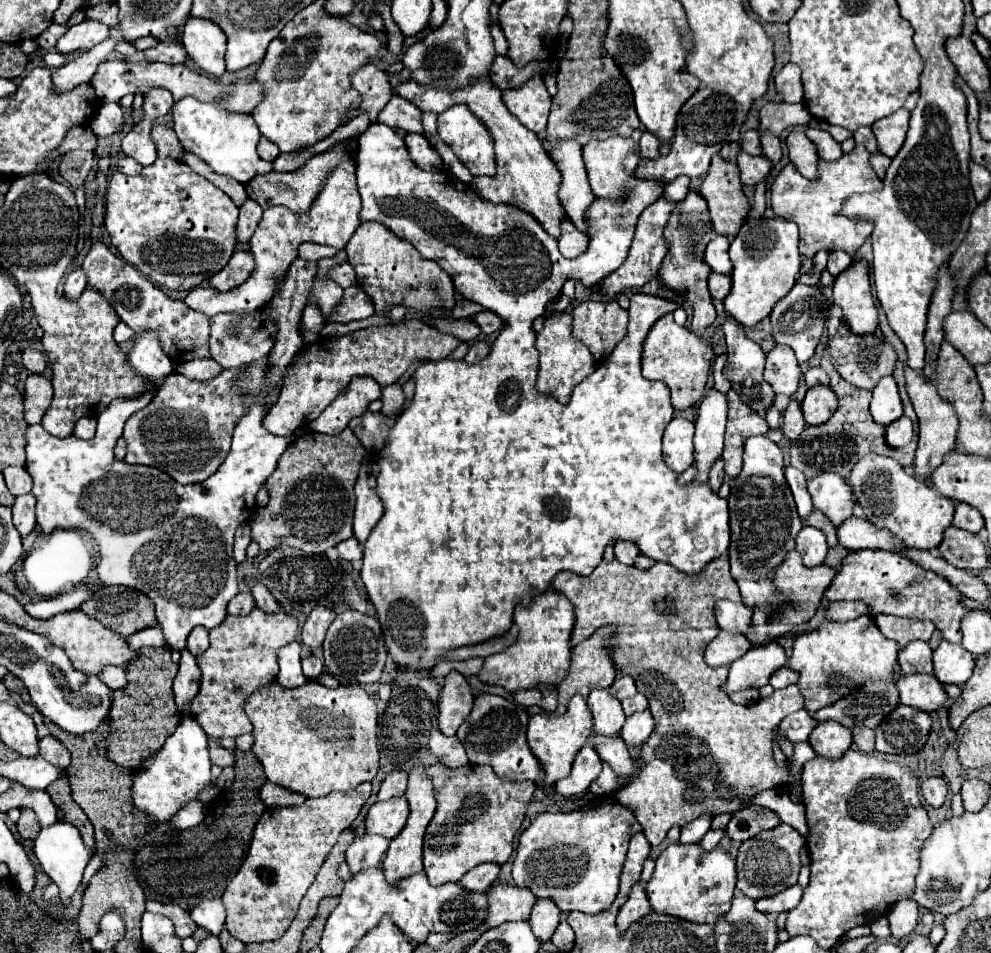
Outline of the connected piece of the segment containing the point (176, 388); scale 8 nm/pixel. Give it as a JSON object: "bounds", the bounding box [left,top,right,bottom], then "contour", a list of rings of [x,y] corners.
{"bounds":[125,365,251,485],"contour":[[[245,365],[223,369],[209,381],[195,381],[177,373],[167,375],[151,403],[133,413],[125,423],[125,461],[157,467],[183,485],[201,483],[211,477],[225,461],[231,449],[233,429],[251,405],[249,395],[241,395],[241,389],[235,385],[237,373],[241,373],[243,367]]]}

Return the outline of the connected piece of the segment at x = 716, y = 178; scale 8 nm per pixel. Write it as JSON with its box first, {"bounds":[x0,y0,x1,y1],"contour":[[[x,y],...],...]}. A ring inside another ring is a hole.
{"bounds":[699,155,751,237],"contour":[[[715,155],[699,191],[709,203],[715,233],[735,237],[751,209],[739,181],[739,167]]]}

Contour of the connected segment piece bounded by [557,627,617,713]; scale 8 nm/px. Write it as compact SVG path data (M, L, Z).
M603 627L587 641L579 643L571 651L571 667L565 681L559 685L559 707L557 713L565 713L567 703L573 695L587 697L593 689L607 689L617 677L609 649L605 643L611 641L609 627Z

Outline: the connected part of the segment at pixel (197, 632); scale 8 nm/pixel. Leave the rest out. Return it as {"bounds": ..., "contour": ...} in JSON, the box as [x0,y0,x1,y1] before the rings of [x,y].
{"bounds":[187,627,209,657],"contour":[[[195,627],[187,639],[187,651],[193,657],[199,657],[207,647],[209,647],[209,631],[205,631],[203,627]]]}

